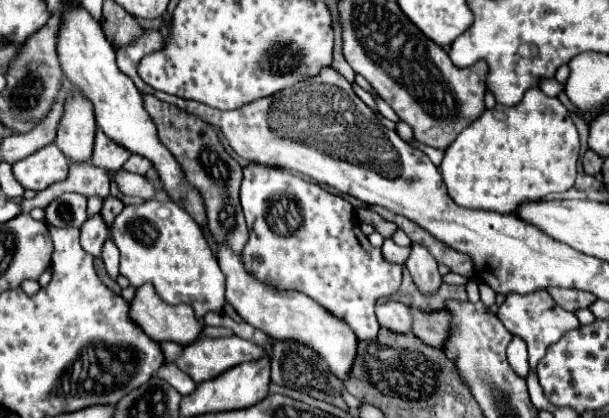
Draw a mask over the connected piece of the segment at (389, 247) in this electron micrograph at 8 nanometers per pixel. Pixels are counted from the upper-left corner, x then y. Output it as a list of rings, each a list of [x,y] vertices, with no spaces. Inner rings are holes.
[[[391,238],[384,240],[382,245],[382,253],[384,258],[392,263],[403,264],[408,258],[410,247],[397,247]]]

